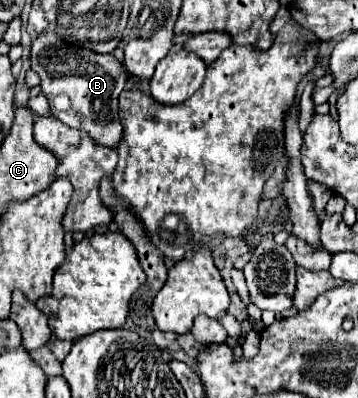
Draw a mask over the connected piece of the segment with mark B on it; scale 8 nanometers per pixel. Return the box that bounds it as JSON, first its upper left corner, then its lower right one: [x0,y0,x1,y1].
[32,33,128,147]

